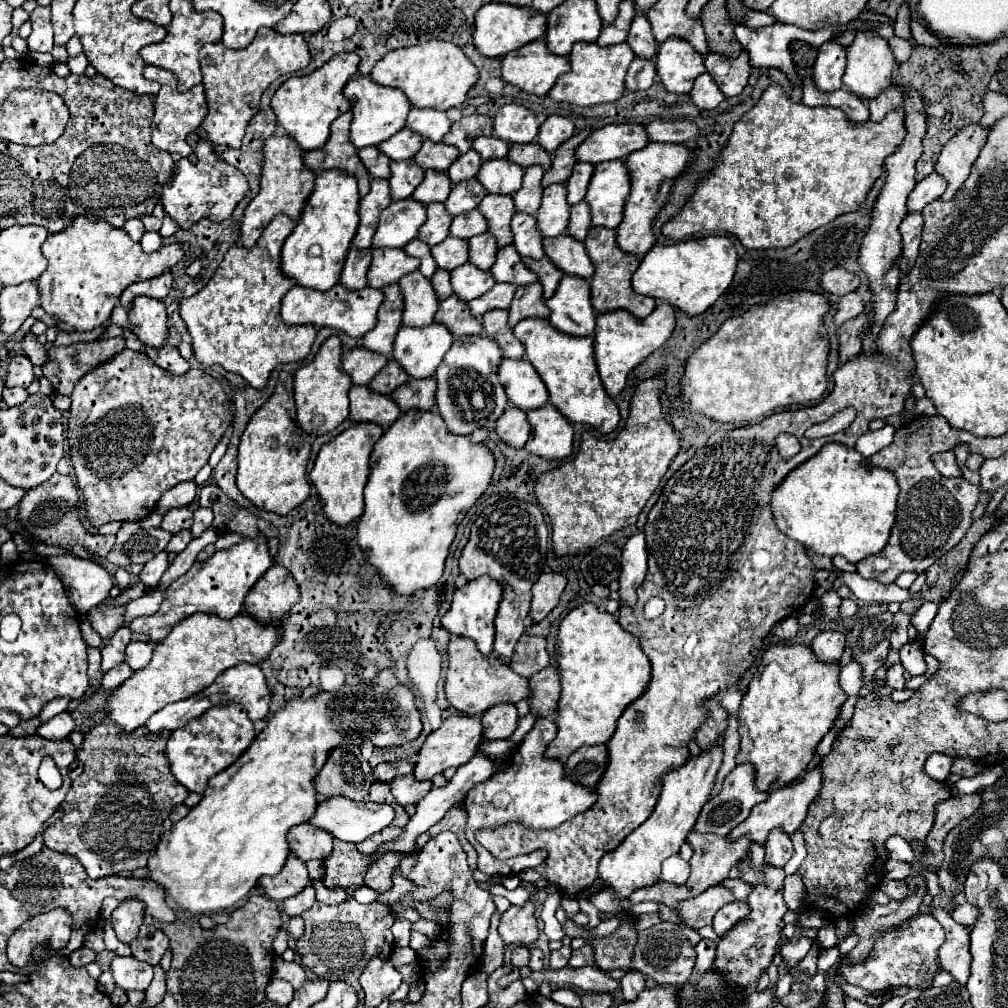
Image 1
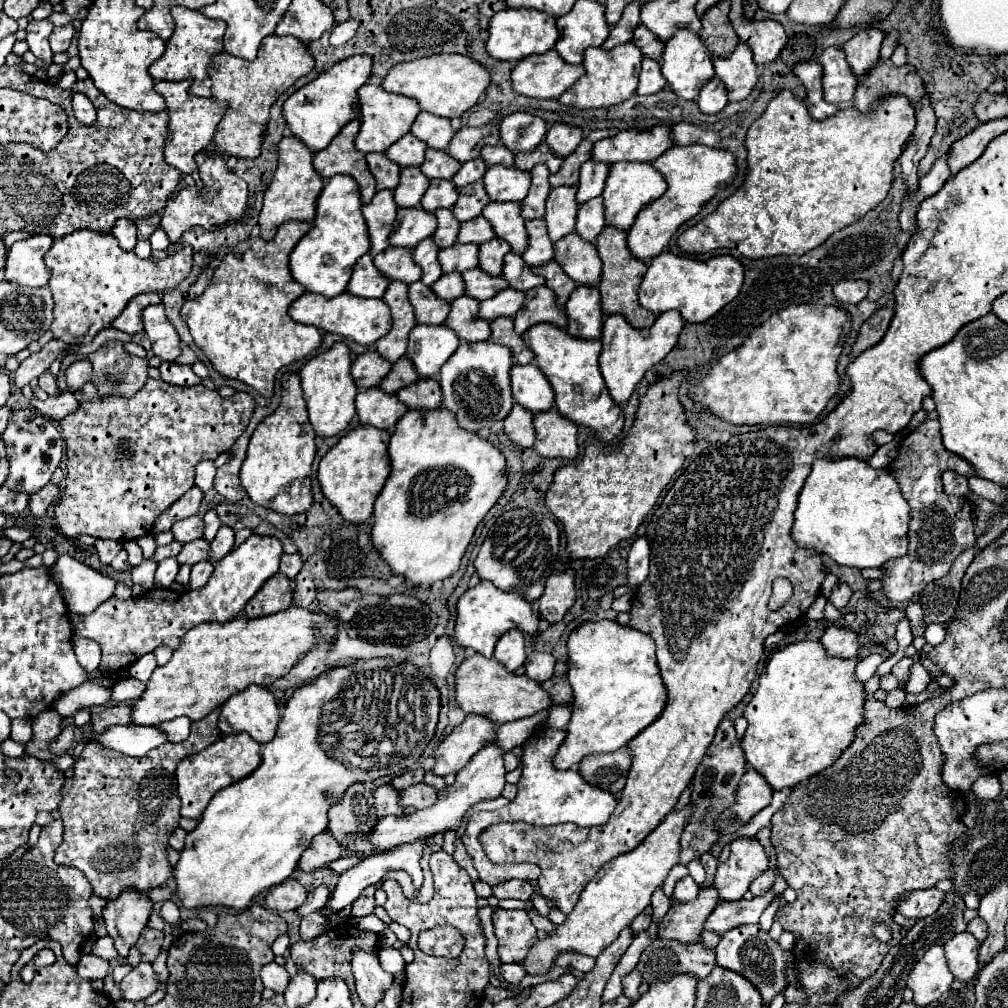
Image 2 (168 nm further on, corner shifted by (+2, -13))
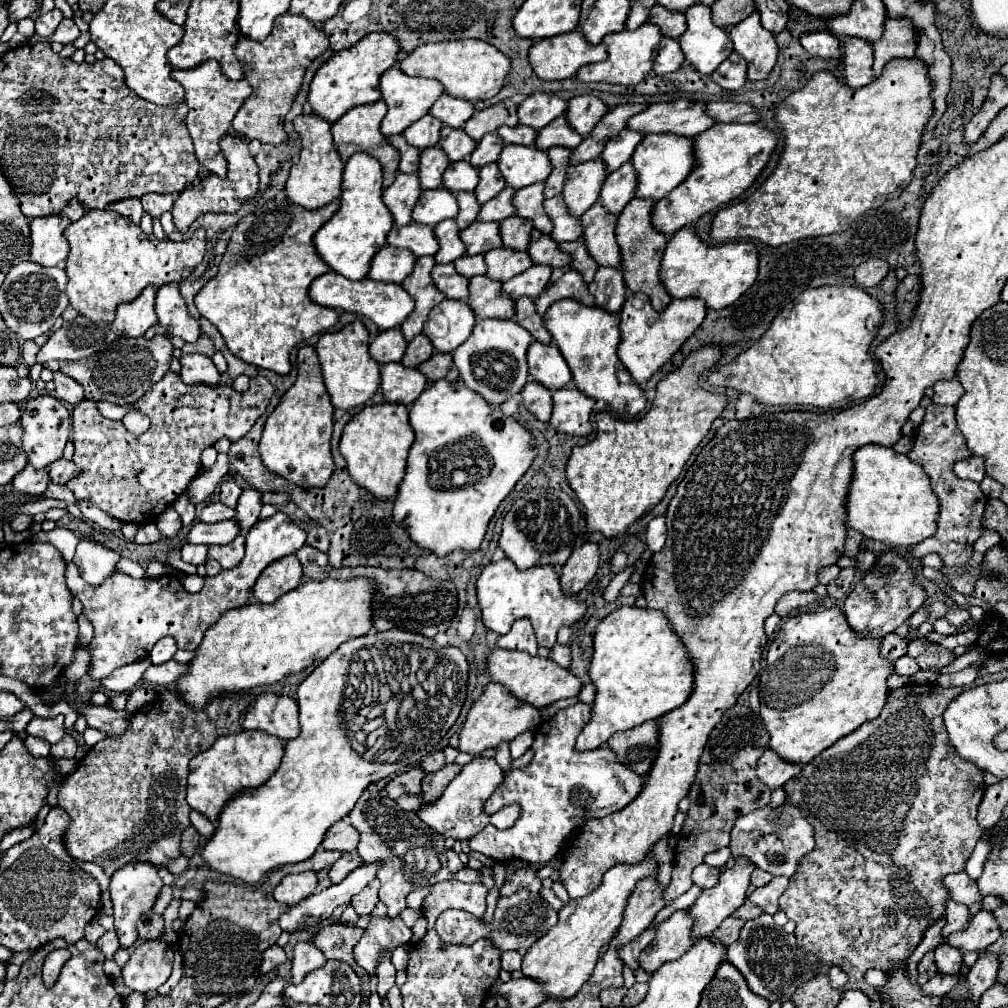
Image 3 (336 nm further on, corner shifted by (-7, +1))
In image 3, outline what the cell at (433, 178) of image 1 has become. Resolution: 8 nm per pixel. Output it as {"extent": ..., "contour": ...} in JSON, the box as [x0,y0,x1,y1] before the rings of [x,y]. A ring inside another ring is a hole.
{"extent":[443,160,479,194],"contour":[[[467,160],[451,162],[443,174],[443,188],[451,190],[453,194],[463,190],[475,190],[479,182],[479,170],[471,166]]]}

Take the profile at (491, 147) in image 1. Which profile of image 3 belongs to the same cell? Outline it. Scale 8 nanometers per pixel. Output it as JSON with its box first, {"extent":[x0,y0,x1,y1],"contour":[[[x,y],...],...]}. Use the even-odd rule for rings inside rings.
{"extent":[497,126,537,146],"contour":[[[501,126],[497,134],[505,140],[505,144],[521,144],[521,146],[531,146],[537,138],[537,130],[527,128],[527,126]]]}

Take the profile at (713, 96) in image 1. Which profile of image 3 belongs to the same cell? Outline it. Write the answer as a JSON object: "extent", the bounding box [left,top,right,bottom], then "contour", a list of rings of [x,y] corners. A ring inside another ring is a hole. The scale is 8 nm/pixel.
{"extent":[711,52,747,90],"contour":[[[737,52],[731,56],[711,74],[713,82],[717,82],[725,90],[739,90],[747,82],[747,62]]]}

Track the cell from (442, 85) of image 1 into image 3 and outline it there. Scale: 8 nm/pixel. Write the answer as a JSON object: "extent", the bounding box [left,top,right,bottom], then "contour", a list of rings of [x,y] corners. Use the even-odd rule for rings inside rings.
{"extent":[399,40,511,102],"contour":[[[451,40],[451,42],[435,42],[419,46],[399,62],[399,68],[407,76],[435,78],[445,86],[447,94],[465,98],[469,102],[477,102],[499,94],[511,70],[511,62],[505,54],[501,54],[501,50],[483,40]]]}

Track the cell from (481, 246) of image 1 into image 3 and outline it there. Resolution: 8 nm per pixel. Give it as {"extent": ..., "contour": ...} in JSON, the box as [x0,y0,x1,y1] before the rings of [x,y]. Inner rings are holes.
{"extent":[501,216,533,250],"contour":[[[511,216],[501,222],[501,238],[505,248],[513,250],[527,250],[529,248],[529,238],[531,238],[533,222],[521,218],[521,216]]]}

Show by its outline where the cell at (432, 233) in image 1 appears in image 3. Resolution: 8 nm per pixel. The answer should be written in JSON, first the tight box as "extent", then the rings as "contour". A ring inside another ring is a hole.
{"extent":[457,192,481,230],"contour":[[[461,192],[457,194],[457,202],[459,202],[459,214],[457,214],[457,226],[463,230],[469,224],[473,224],[477,220],[477,214],[481,210],[481,204],[477,202],[473,192]]]}

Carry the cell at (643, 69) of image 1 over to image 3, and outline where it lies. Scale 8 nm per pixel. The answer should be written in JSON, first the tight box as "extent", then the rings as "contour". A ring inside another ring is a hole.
{"extent":[653,38,685,76],"contour":[[[661,38],[661,50],[655,58],[655,66],[653,66],[653,72],[657,76],[663,76],[663,74],[669,74],[669,72],[675,72],[681,64],[683,64],[685,56],[681,54],[681,44],[675,40],[675,38]]]}

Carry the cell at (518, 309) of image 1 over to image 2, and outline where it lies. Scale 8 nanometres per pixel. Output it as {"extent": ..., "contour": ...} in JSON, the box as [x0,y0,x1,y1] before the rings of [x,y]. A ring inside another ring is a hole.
{"extent":[514,286,566,334],"contour":[[[548,286],[532,288],[526,292],[526,300],[520,306],[520,312],[514,316],[514,330],[518,334],[524,334],[530,326],[548,322],[558,328],[566,328],[566,314],[556,308],[554,292]]]}

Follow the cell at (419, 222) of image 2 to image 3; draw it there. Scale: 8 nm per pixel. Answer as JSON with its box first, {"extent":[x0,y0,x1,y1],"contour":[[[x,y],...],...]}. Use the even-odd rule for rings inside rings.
{"extent":[413,188,459,226],"contour":[[[445,188],[423,190],[417,206],[413,208],[413,220],[419,224],[435,226],[441,220],[455,218],[457,212],[459,212],[459,206],[453,192]]]}

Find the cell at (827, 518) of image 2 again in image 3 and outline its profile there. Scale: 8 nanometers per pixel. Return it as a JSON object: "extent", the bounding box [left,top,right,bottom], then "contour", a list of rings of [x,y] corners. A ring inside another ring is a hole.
{"extent":[847,444,941,546],"contour":[[[867,444],[855,452],[855,472],[847,496],[847,526],[861,532],[863,536],[879,542],[889,542],[891,546],[915,546],[925,538],[933,536],[937,530],[937,514],[941,502],[937,502],[937,494],[933,494],[929,476],[921,470],[919,464],[911,462],[907,456],[897,454],[893,448],[883,448],[879,444]]]}

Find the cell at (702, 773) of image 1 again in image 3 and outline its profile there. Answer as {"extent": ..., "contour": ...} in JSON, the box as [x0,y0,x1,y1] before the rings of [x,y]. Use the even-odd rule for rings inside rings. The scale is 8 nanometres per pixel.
{"extent":[521,854,659,1000],"contour":[[[647,854],[647,858],[641,864],[633,864],[633,866],[617,864],[611,870],[607,870],[601,886],[595,892],[591,892],[585,898],[569,900],[559,910],[559,922],[541,940],[537,940],[523,956],[523,964],[521,964],[523,976],[539,982],[547,998],[553,1000],[573,998],[579,992],[579,988],[589,980],[599,960],[601,946],[607,944],[617,934],[623,922],[627,900],[635,890],[635,884],[645,876],[657,874],[657,870],[659,864],[653,860],[653,854]]]}

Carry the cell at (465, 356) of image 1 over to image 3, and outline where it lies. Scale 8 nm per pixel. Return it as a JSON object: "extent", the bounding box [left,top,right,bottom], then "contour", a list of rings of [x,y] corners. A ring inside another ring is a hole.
{"extent":[453,320,533,406],"contour":[[[477,320],[471,336],[453,352],[463,384],[481,394],[491,406],[503,404],[527,382],[527,348],[531,340],[533,336],[523,326],[517,326],[515,320]]]}

